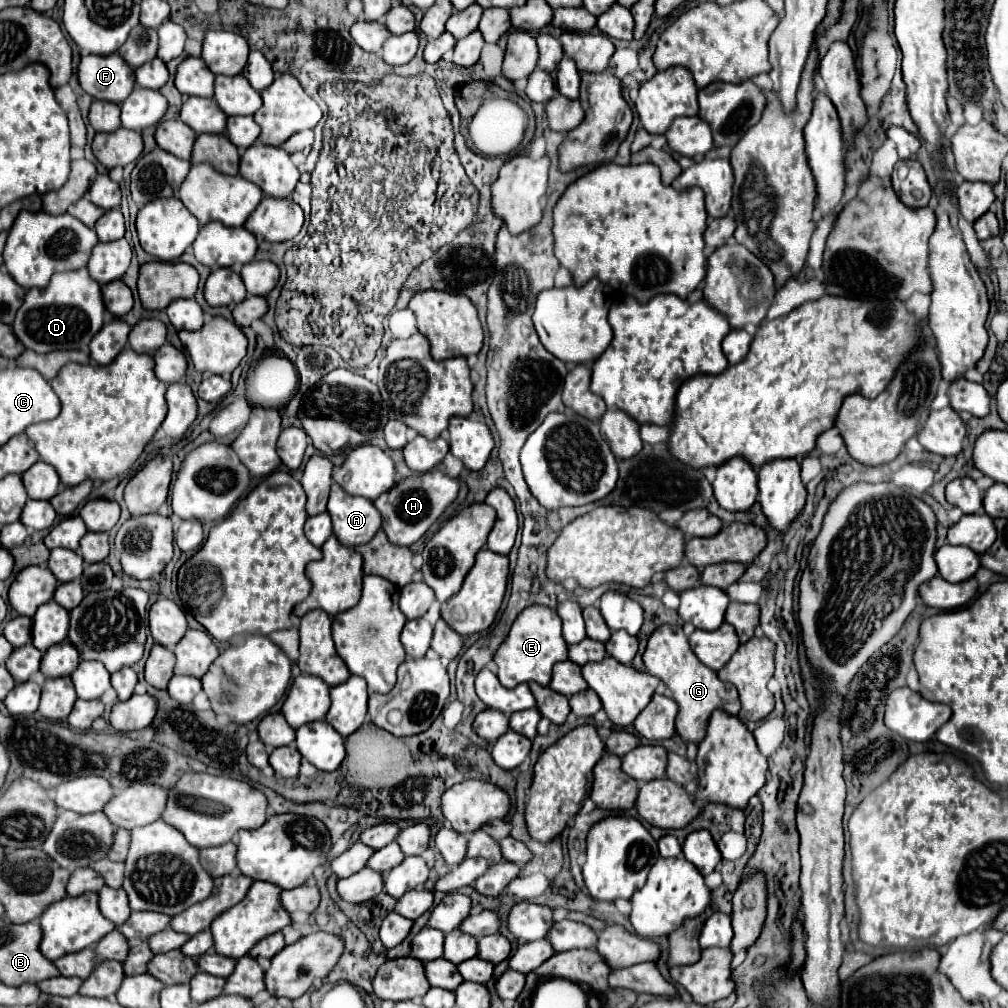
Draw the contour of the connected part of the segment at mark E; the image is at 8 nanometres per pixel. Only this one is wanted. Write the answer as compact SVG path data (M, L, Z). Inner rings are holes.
M527 607L513 623L505 643L497 649L493 661L497 665L497 677L503 687L515 687L529 683L531 679L539 685L549 685L551 669L555 663L567 659L567 643L561 635L561 617L549 607Z

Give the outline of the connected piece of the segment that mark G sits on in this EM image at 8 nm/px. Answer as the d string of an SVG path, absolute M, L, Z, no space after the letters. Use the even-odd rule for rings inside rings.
M661 627L661 631L655 631L649 637L647 649L643 653L643 663L647 667L647 673L663 681L671 691L671 697L677 701L679 715L675 719L675 727L677 735L685 743L699 743L703 739L707 719L713 709L723 709L729 715L737 715L741 709L737 689L731 683L721 681L715 671L709 671L709 667L699 663L681 627Z

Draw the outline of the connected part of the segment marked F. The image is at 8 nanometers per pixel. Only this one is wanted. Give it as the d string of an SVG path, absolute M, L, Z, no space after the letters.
M119 53L81 57L77 77L93 99L111 103L123 103L135 87L135 71Z

